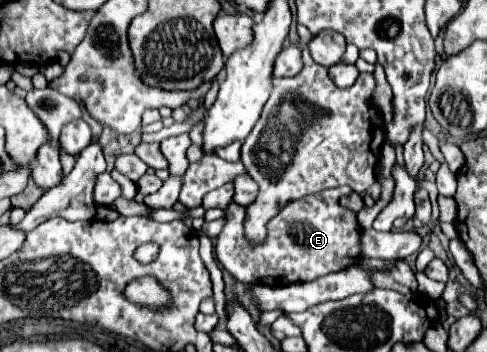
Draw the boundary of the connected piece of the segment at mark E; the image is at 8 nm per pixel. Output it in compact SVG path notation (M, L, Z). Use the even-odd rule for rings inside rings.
M331 188L289 202L273 220L269 220L267 240L259 246L253 246L243 236L246 208L231 202L225 210L227 222L215 238L217 260L237 280L267 286L279 286L279 282L311 282L329 272L351 268L351 264L361 264L365 256L361 250L361 226L357 214L339 204L339 198L349 192L351 188Z

